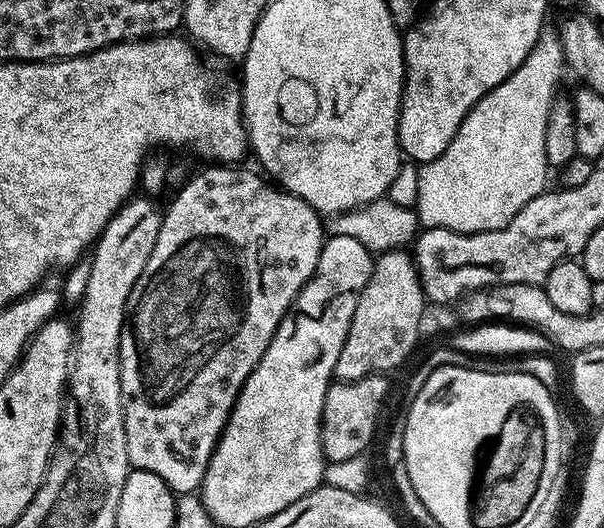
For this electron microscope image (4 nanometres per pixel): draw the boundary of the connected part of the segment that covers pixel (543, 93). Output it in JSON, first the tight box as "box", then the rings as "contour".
{"box":[415,30,567,234],"contour":[[[542,30],[523,65],[519,65],[511,77],[495,85],[495,89],[491,89],[469,110],[463,125],[459,125],[455,137],[447,149],[443,149],[441,156],[430,163],[420,164],[415,210],[422,228],[449,228],[465,234],[498,231],[518,215],[527,201],[546,190],[545,178],[551,174],[547,153],[543,149],[543,140],[547,137],[547,117],[554,99],[559,95],[557,86],[561,83],[561,74],[567,71],[558,32],[549,30]]]}

